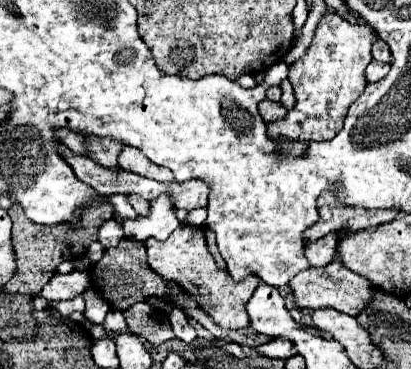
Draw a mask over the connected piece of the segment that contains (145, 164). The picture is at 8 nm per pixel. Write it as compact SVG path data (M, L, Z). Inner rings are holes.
M124 147L124 149L122 149L122 155L118 155L118 167L124 169L124 171L138 173L138 175L148 177L148 179L162 181L162 183L174 181L174 175L170 173L170 169L160 167L160 165L154 165L154 163L152 163L148 157L144 157L144 153L138 151L136 147Z

